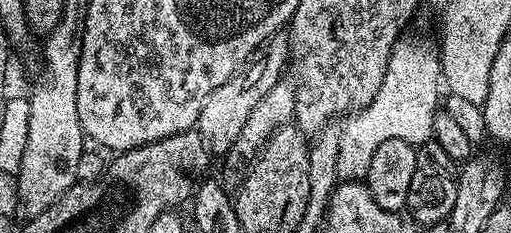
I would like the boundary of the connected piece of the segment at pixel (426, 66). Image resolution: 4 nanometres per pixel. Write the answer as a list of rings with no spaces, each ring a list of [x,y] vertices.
[[[400,36],[396,41],[393,51],[389,55],[385,79],[381,83],[381,89],[377,91],[373,103],[350,114],[342,122],[344,125],[341,125],[337,149],[337,175],[340,182],[366,178],[369,159],[373,159],[373,151],[377,151],[377,147],[381,147],[381,143],[386,143],[388,139],[405,139],[405,143],[416,147],[432,140],[433,119],[441,105],[441,97],[439,101],[439,57],[429,42],[418,41],[415,37],[407,36]]]

